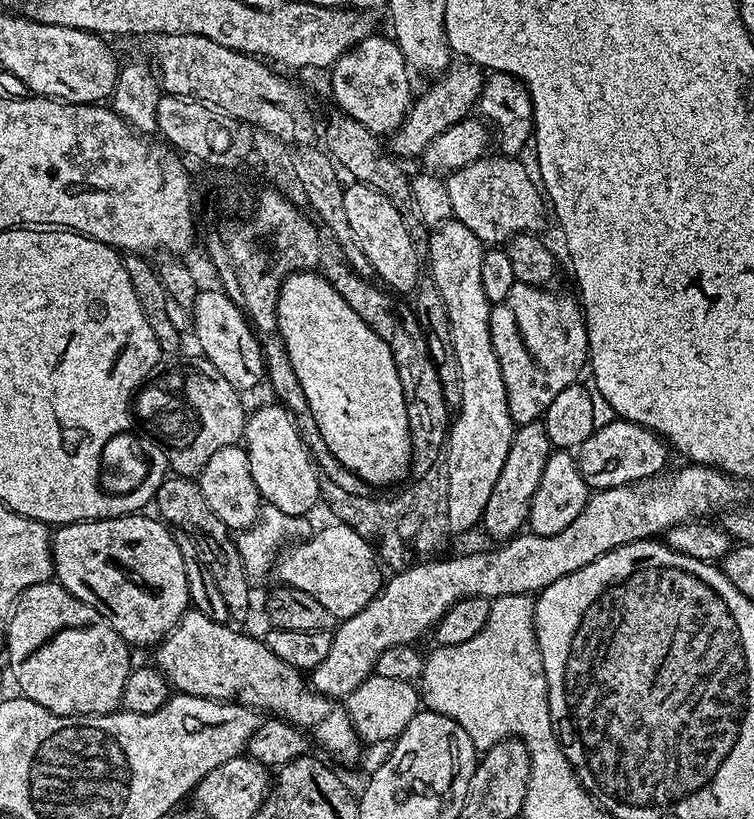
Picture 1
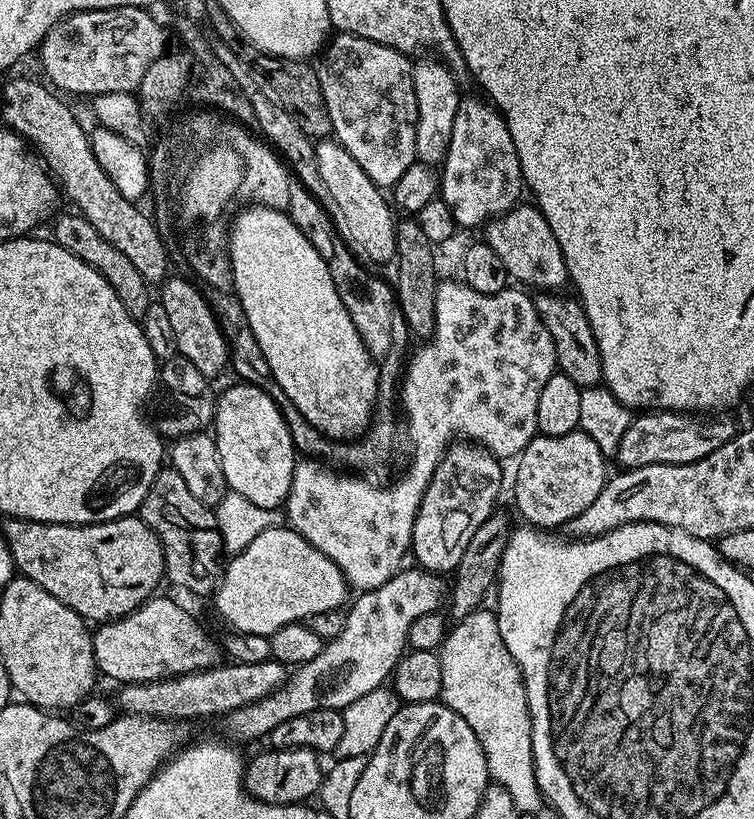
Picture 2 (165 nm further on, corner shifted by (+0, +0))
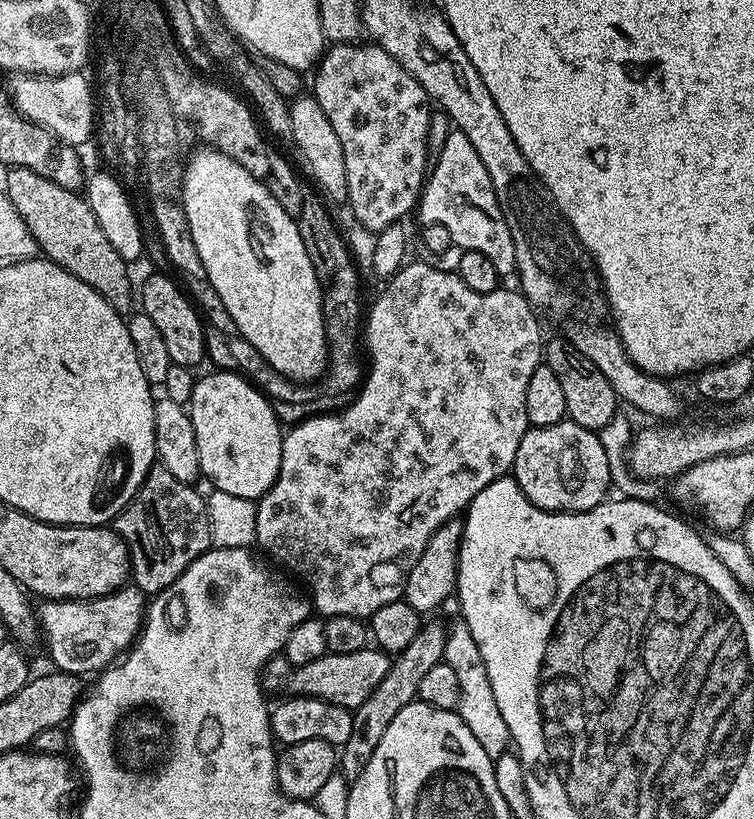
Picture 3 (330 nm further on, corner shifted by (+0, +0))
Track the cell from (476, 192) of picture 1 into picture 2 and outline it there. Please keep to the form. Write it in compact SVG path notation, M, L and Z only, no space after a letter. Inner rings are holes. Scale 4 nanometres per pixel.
M517 203L515 208L504 212L501 216L483 225L483 243L490 246L490 250L498 253L498 258L506 265L509 277L516 280L528 290L560 290L563 284L569 283L566 262L562 258L562 250L558 238L554 238L554 230L550 230L550 222L536 207L535 203Z

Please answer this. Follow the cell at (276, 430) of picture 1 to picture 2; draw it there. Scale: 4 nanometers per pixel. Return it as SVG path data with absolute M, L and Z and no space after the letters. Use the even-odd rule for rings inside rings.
M249 382L237 383L224 393L221 391L216 402L214 435L222 474L231 491L242 494L257 506L279 509L288 498L298 451L280 413L281 405L276 404L263 387Z

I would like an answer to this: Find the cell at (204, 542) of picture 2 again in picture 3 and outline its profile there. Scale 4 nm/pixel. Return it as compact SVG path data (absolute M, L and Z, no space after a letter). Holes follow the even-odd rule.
M154 466L140 484L140 489L132 501L116 516L114 531L121 536L128 547L131 583L137 584L146 594L165 592L203 552L213 547L208 506L205 497L199 496L196 490L193 485L178 482L178 478L170 474L170 470Z

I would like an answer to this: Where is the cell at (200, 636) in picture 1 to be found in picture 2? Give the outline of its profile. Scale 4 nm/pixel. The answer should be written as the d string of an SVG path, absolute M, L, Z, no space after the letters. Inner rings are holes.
M153 595L121 620L101 623L97 627L100 629L92 632L94 658L101 677L120 680L121 685L145 684L187 672L202 672L221 659L221 645L208 637L207 630L182 605L160 595Z

